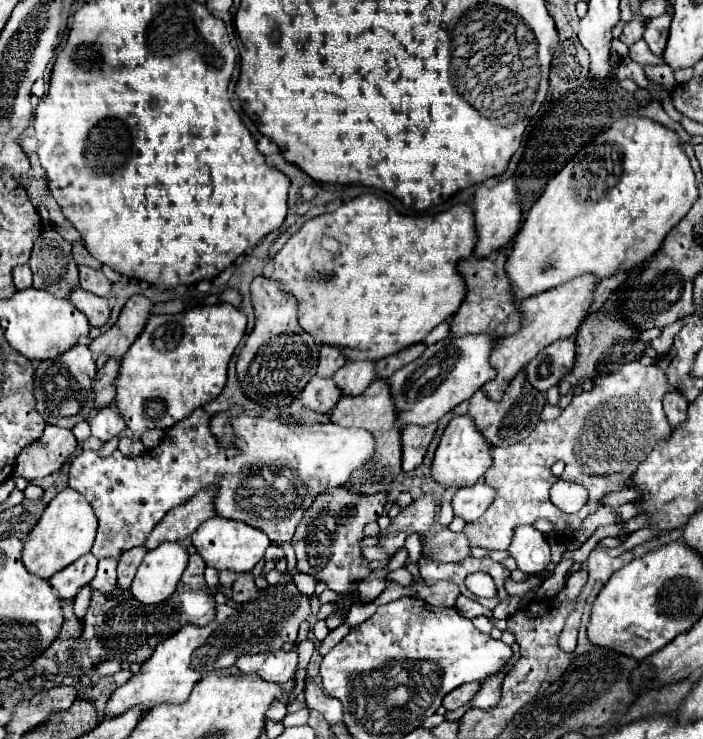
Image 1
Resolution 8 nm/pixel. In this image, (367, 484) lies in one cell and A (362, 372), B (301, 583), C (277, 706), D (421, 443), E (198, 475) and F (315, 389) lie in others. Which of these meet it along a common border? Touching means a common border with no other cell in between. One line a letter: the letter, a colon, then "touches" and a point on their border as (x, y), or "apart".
A: touches (359, 394)
B: apart
C: apart
D: touches (401, 450)
E: touches (363, 429)
F: touches (335, 404)

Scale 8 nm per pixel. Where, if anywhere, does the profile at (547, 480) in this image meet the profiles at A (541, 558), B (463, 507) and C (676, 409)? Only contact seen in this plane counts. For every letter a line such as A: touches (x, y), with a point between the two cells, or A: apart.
A: touches (514, 531)
B: touches (489, 504)
C: touches (668, 421)

